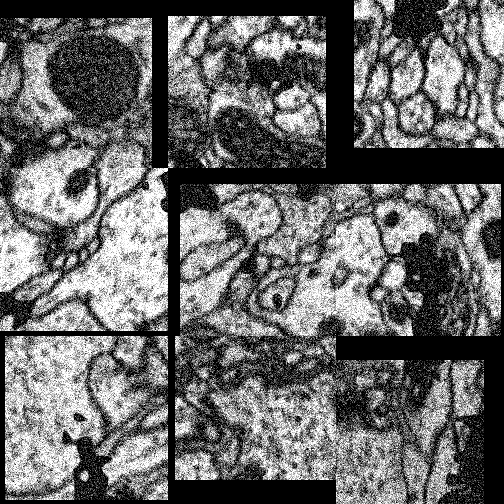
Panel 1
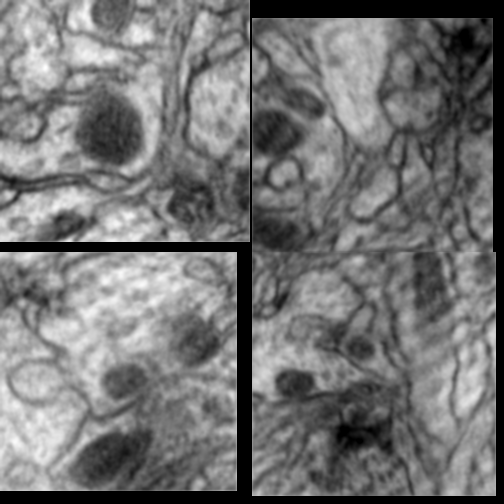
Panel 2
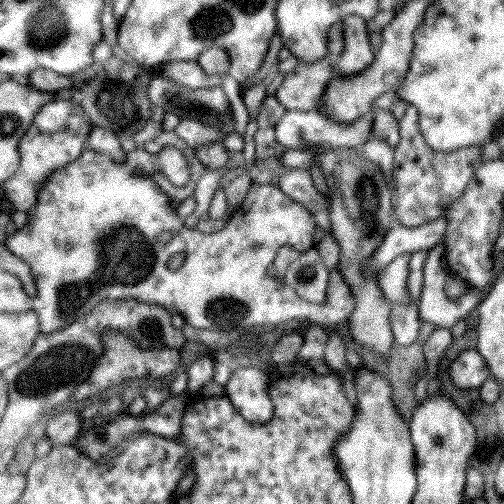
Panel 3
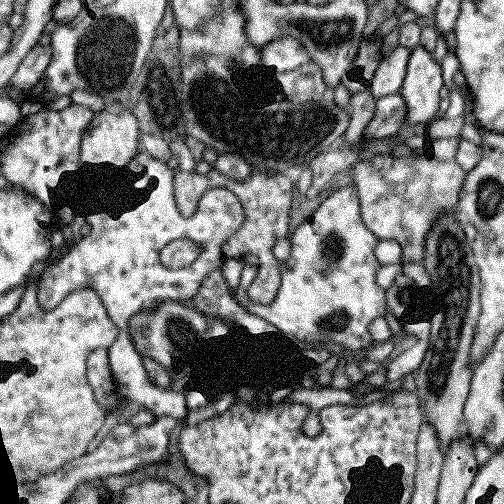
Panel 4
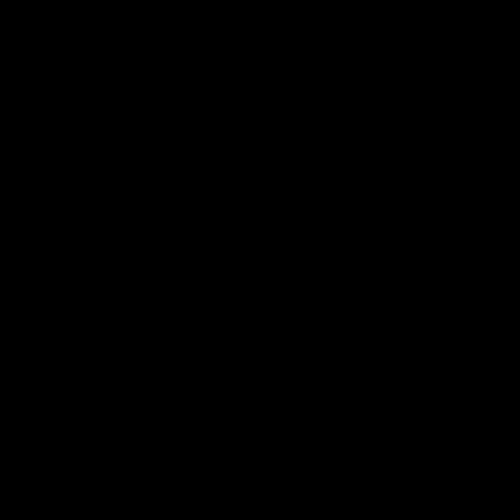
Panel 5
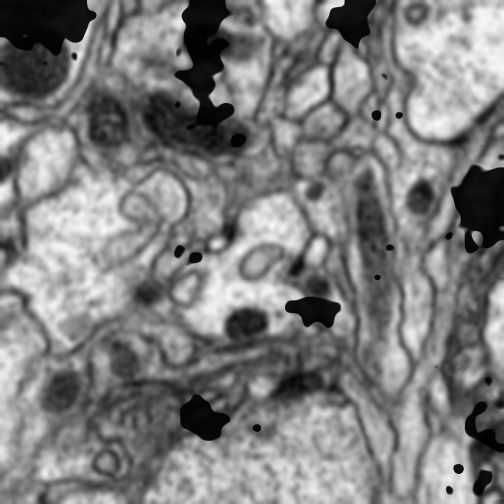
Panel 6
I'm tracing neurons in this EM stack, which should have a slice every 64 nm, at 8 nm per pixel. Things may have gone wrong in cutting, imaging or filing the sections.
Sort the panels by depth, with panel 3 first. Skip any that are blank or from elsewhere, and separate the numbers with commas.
3, 2, 6, 1, 4

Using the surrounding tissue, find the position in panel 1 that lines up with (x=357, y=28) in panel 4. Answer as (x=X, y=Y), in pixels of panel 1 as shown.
(x=375, y=30)

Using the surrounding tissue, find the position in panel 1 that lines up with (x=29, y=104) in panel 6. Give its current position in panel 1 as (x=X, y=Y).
(x=98, y=124)

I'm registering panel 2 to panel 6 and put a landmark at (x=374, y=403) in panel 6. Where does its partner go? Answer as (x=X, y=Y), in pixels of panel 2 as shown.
(x=423, y=468)

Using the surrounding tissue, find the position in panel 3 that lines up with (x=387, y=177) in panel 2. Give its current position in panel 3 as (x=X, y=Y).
(x=321, y=63)

